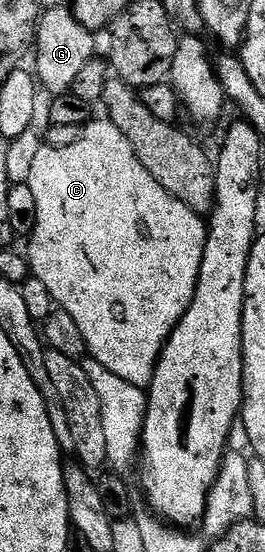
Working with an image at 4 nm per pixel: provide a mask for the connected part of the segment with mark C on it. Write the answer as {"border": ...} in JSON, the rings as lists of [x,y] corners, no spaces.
{"border":[[[106,118],[94,120],[92,119],[80,131],[75,144],[60,148],[45,146],[41,150],[37,150],[37,158],[33,161],[33,170],[26,183],[33,190],[33,198],[37,202],[37,222],[29,237],[31,245],[27,248],[27,256],[25,252],[25,260],[27,258],[31,263],[30,275],[40,279],[49,290],[54,303],[60,309],[67,311],[70,317],[77,322],[90,359],[101,362],[101,366],[105,366],[105,370],[109,370],[113,374],[117,374],[117,378],[125,378],[125,382],[147,390],[151,387],[151,379],[155,373],[159,356],[167,345],[172,330],[179,325],[180,318],[185,314],[185,310],[189,310],[195,297],[203,247],[207,241],[208,225],[200,213],[191,210],[185,202],[173,198],[173,194],[169,194],[169,190],[165,190],[165,186],[161,186],[161,182],[157,182],[157,178],[153,178],[153,174],[149,174],[149,170],[145,170],[145,166],[141,166],[137,154],[133,154],[133,146],[129,146],[125,134],[121,134],[121,130],[117,130],[117,126],[113,126]]]}

